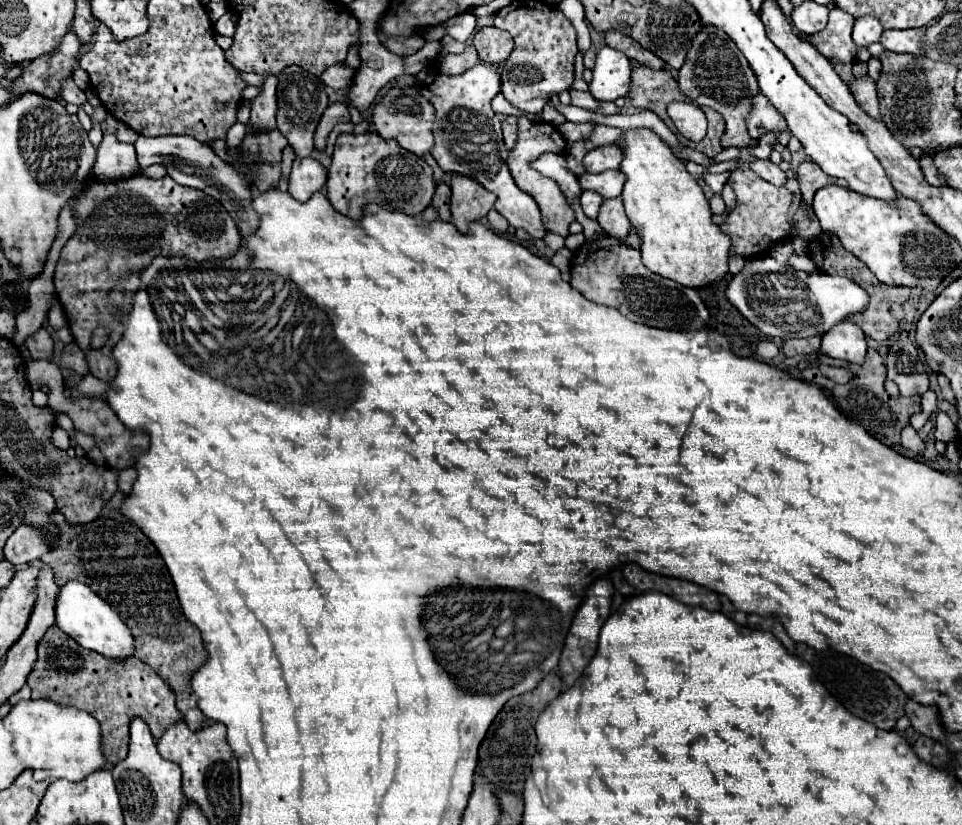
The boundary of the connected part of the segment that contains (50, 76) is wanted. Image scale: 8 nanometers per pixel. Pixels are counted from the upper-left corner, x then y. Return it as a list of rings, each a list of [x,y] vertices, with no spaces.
[[[69,32],[61,40],[61,48],[47,56],[47,64],[45,56],[41,56],[23,68],[23,74],[13,80],[11,100],[15,100],[15,96],[25,92],[37,92],[39,96],[45,98],[59,98],[61,80],[73,74],[79,54],[81,54],[81,42],[73,32]]]

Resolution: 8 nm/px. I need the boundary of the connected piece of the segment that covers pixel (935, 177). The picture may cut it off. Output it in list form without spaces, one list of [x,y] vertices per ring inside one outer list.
[[[923,154],[923,156],[919,158],[919,164],[921,164],[921,172],[923,172],[923,176],[925,176],[925,180],[927,180],[929,184],[933,184],[933,186],[943,186],[943,184],[945,184],[945,180],[939,176],[939,172],[937,172],[931,156]]]

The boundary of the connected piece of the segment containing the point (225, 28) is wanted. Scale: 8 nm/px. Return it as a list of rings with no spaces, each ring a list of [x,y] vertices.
[[[233,12],[223,14],[223,16],[217,20],[215,30],[217,30],[221,36],[233,36],[233,32],[235,32],[235,14],[233,14]]]

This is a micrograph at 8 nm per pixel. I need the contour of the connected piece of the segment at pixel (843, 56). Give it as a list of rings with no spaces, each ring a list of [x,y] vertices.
[[[831,8],[829,24],[811,36],[813,46],[825,56],[825,58],[839,58],[841,62],[853,62],[855,60],[855,44],[851,40],[851,28],[855,18],[839,8]]]

